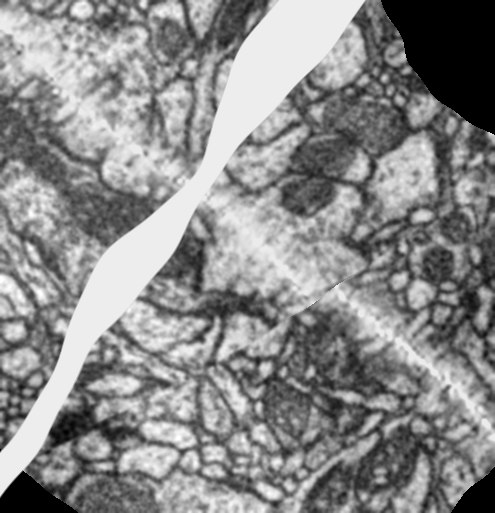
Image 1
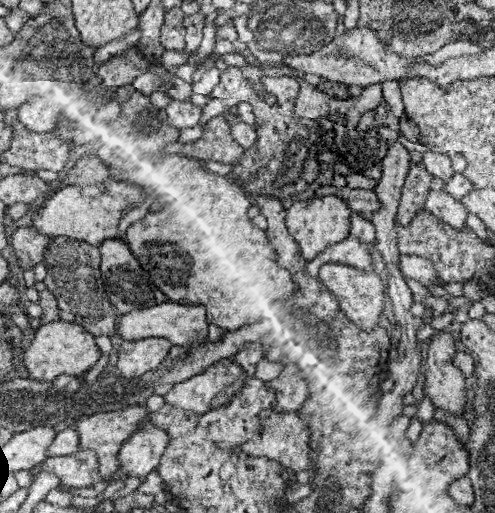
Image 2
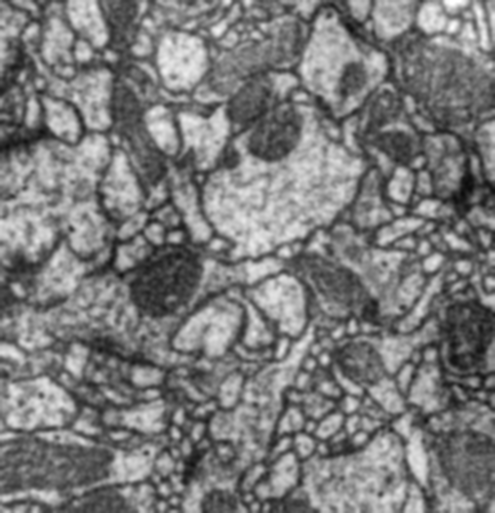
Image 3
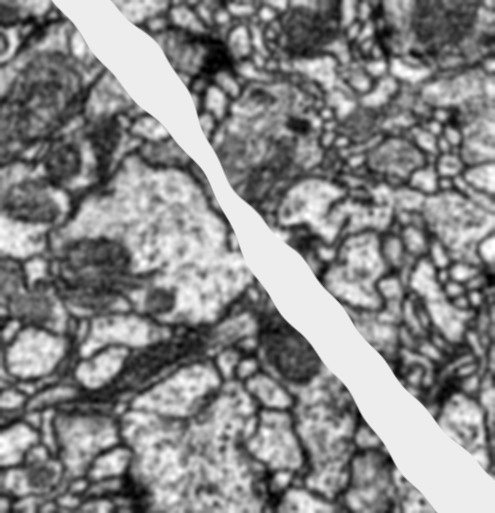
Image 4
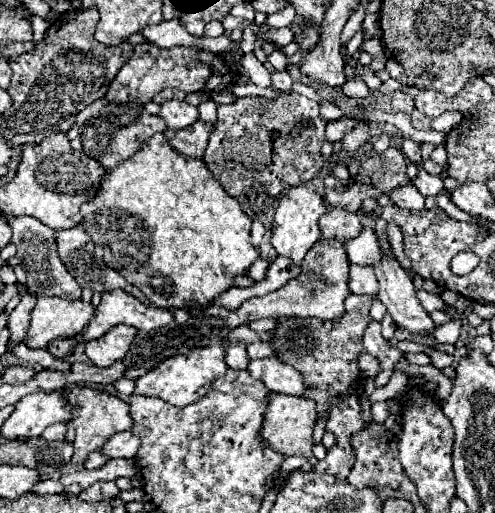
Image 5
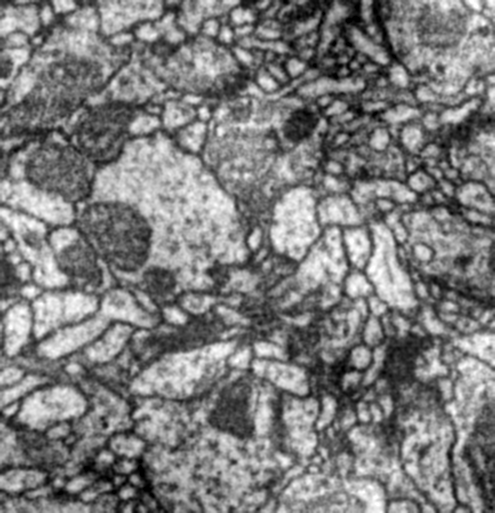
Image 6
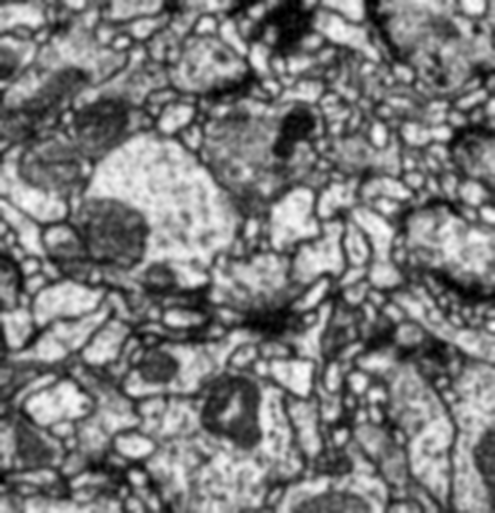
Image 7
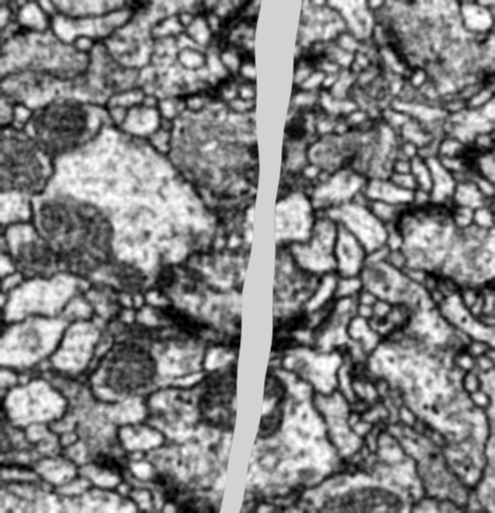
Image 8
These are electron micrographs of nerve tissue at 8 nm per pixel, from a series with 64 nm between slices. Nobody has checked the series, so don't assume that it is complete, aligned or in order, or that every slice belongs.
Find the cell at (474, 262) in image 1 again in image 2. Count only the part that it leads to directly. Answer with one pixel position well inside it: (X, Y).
(111, 112)

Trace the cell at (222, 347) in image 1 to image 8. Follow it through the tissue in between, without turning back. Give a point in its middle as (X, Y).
(291, 219)

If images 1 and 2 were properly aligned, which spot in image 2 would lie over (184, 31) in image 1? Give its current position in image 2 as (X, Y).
(135, 431)

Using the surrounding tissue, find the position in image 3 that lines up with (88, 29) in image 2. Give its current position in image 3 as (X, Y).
(487, 131)

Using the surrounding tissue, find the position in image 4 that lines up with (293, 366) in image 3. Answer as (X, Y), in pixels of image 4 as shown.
(377, 188)

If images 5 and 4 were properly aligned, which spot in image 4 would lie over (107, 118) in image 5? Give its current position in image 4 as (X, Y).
(75, 137)

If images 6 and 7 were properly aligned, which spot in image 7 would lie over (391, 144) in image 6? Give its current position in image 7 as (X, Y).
(391, 144)

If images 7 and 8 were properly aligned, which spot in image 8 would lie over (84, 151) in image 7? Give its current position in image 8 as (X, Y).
(49, 153)

